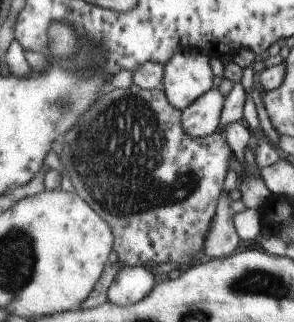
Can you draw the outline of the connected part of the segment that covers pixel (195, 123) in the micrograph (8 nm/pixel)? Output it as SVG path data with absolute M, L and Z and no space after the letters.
M209 89L180 111L180 127L192 139L198 139L216 132L218 118L224 97L217 89Z

